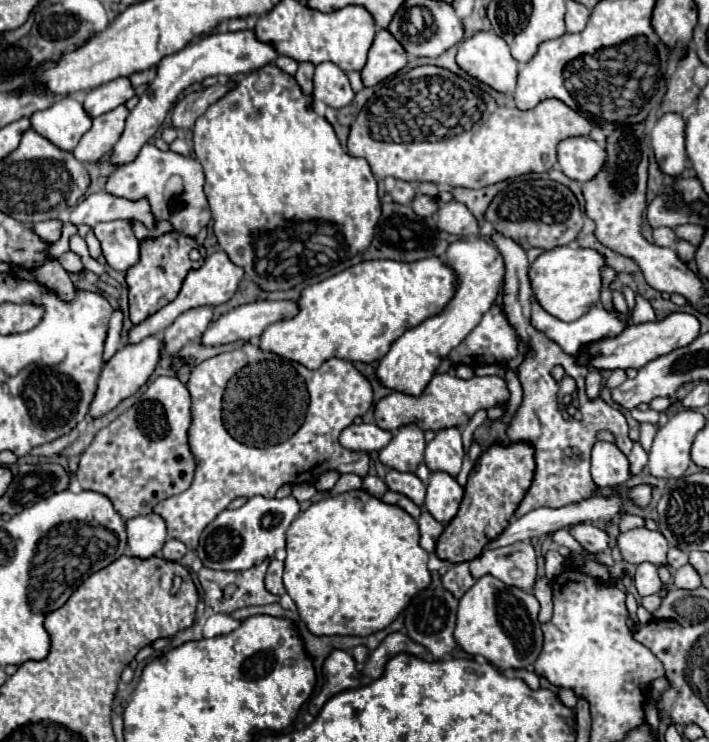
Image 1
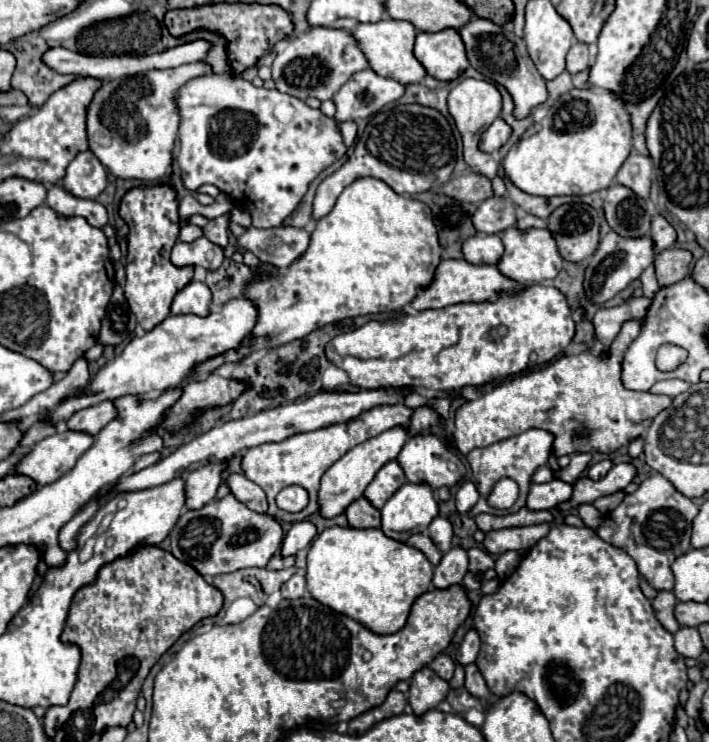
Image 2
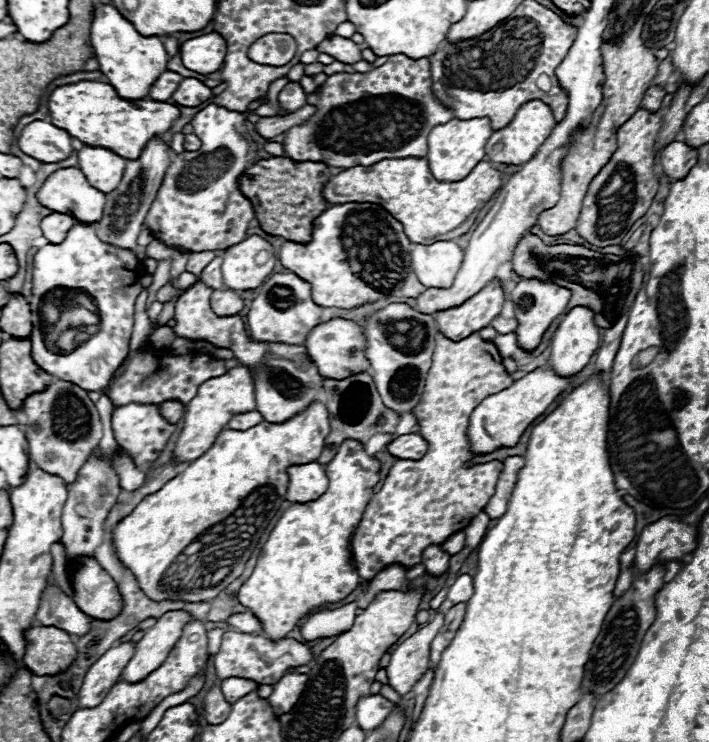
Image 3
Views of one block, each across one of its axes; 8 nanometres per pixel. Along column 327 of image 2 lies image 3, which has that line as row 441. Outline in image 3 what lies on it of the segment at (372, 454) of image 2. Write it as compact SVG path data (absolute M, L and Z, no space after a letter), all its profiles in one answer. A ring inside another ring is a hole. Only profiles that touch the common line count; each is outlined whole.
M542 366L528 372L524 378L516 380L510 388L484 398L470 416L468 436L472 442L472 450L478 454L494 452L502 446L514 446L524 430L556 402L556 398L568 388L568 378L558 376L554 368Z

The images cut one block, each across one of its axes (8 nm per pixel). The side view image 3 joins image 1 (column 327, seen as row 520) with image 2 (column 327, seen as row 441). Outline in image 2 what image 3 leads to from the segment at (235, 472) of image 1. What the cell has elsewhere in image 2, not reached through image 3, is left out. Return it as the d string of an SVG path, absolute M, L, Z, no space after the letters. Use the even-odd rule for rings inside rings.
M398 402L398 404L384 404L384 406L374 406L366 412L362 412L360 416L348 420L348 422L340 422L340 424L330 424L326 428L320 428L320 430L314 430L314 432L302 432L302 434L294 434L278 444L260 444L258 448L250 448L250 452L246 452L242 456L242 470L244 470L244 476L248 480L252 480L254 484L258 484L266 496L268 496L268 514L280 522L300 522L304 518L308 518L310 514L314 514L318 510L318 504L316 504L316 492L320 488L320 478L322 474L338 460L342 458L348 450L352 450L354 446L362 444L364 440L368 438L374 438L390 428L396 428L396 426L402 426L402 428L408 428L410 426L410 418L412 418L412 408L408 408L404 402ZM292 484L298 484L302 486L308 494L310 494L310 504L298 512L298 514L290 514L290 512L284 512L276 506L276 494L286 488L286 486L292 486Z

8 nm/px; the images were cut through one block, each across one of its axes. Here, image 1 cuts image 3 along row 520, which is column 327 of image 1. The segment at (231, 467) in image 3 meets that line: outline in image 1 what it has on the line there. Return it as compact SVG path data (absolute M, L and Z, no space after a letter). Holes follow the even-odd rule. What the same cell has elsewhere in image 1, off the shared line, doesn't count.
M266 64L264 68L272 78L268 92L254 90L256 72L244 74L226 96L210 104L194 126L194 152L204 166L204 192L212 208L214 234L220 248L234 264L242 266L252 280L258 276L258 272L254 272L254 236L262 236L262 232L278 232L278 228L288 228L288 224L310 224L310 220L334 224L334 228L342 232L342 240L346 240L346 256L352 258L370 246L380 218L376 178L368 162L344 152L332 124L314 112L312 96L302 92L294 76L274 64Z

